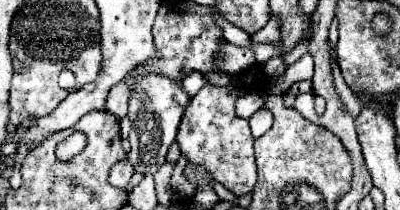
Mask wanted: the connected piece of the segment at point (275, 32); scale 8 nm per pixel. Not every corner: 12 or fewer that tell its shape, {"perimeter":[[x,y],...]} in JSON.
{"perimeter":[[271,16],[265,28],[255,32],[253,44],[281,43],[281,22]]}

